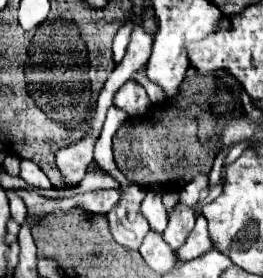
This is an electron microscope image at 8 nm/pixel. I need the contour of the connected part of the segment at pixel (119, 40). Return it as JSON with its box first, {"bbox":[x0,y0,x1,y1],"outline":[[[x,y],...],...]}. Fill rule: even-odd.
{"bbox":[114,16,130,66],"outline":[[[128,16],[128,22],[122,26],[122,30],[118,30],[116,38],[114,38],[114,64],[118,66],[124,52],[126,52],[126,46],[128,46],[128,36],[130,36],[130,16]]]}

